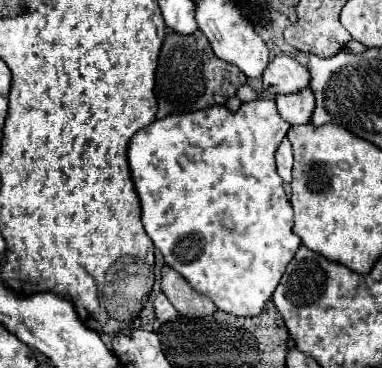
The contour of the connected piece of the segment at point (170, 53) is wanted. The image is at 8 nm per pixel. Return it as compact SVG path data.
M167 29L155 73L155 97L159 103L157 119L163 119L171 113L189 113L213 105L225 105L225 101L233 97L245 83L247 77L235 65L221 61L199 29L191 35L181 35Z

